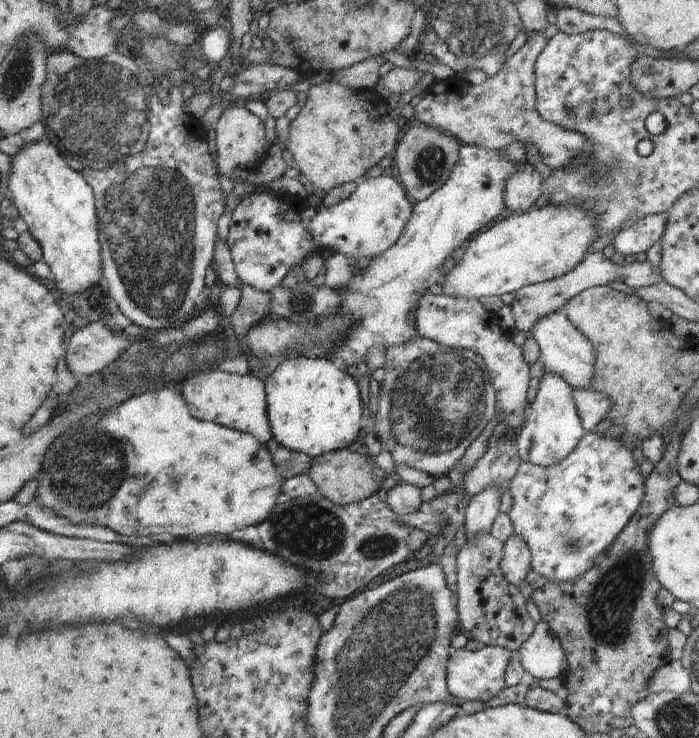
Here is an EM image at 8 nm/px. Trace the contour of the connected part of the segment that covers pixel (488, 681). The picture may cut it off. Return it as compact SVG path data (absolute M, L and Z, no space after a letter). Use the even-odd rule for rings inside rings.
M482 645L478 650L469 652L466 649L451 649L446 660L446 685L450 694L463 702L480 700L488 702L498 692L507 688L504 682L504 672L514 654L501 646Z

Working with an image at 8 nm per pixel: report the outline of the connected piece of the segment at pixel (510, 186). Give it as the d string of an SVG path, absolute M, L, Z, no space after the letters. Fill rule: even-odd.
M520 163L520 168L504 184L504 208L507 213L522 215L528 212L543 194L540 173L529 163Z

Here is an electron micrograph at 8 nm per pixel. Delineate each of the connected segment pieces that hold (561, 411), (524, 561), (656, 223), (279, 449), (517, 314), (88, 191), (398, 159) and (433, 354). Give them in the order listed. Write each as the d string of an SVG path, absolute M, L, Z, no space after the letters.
M544 372L538 394L532 406L525 411L524 425L514 439L520 460L542 468L550 468L552 464L564 460L578 446L578 442L586 436L587 432L586 425L574 406L572 388L562 380L562 376Z
M514 534L503 543L500 570L510 584L521 588L526 574L531 570L531 563L531 553L520 536Z
M664 213L648 215L636 221L630 228L624 228L612 238L614 249L624 258L628 255L637 256L642 252L646 253L662 239L666 228L666 215Z
M271 439L265 444L268 454L272 456L272 462L276 470L280 472L282 480L308 472L312 457L306 454L295 452L281 446L275 439Z
M600 245L592 251L592 253L580 262L577 268L574 268L568 274L560 276L554 280L544 281L520 288L515 293L514 301L512 302L511 309L514 315L514 322L519 330L522 332L532 331L536 320L540 320L542 316L548 316L552 312L561 311L566 305L568 300L574 298L591 287L600 285L619 286L621 288L646 288L652 286L656 282L661 282L662 276L658 272L658 268L652 268L650 261L634 262L633 264L623 263L622 266L614 264L611 260L604 258Z
M46 139L23 146L22 150L10 158L8 190L12 192L12 202L19 217L28 225L30 234L38 240L42 248L42 261L50 266L56 286L64 294L80 294L88 290L101 279L96 196L90 184L81 173L70 168L58 148Z
M411 124L410 130L402 136L396 157L394 159L395 176L404 187L406 194L413 203L418 203L430 198L436 190L439 190L450 178L452 168L458 161L458 152L462 144L448 134L441 132L441 129L426 124Z
M414 332L414 336L398 346L390 346L386 353L384 381L380 384L378 411L374 432L396 464L406 464L414 470L428 473L435 479L453 471L468 447L480 436L495 416L496 390L487 377L484 358L474 350L456 349L437 344Z

